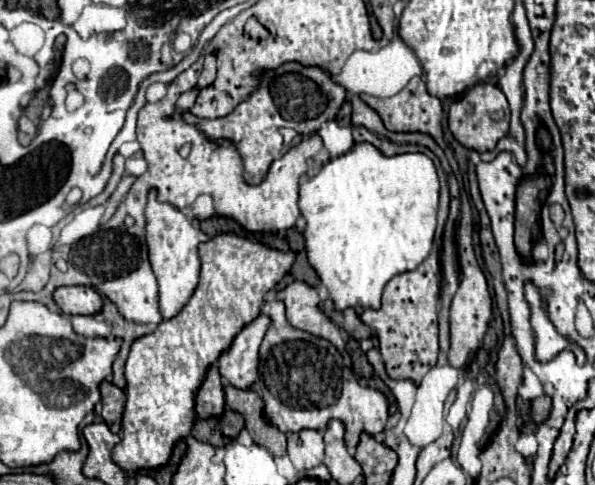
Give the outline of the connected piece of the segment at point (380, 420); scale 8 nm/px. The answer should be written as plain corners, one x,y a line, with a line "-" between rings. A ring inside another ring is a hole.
272,300
262,304
260,312
270,318
268,332
260,346
260,380
254,388
264,400
264,416
280,428
280,432
324,430
328,420
338,418
346,428
346,446
354,452
362,432
376,436
384,430
388,418
388,402
382,392
364,388
342,362
340,352
324,338
308,334
288,324
284,302

